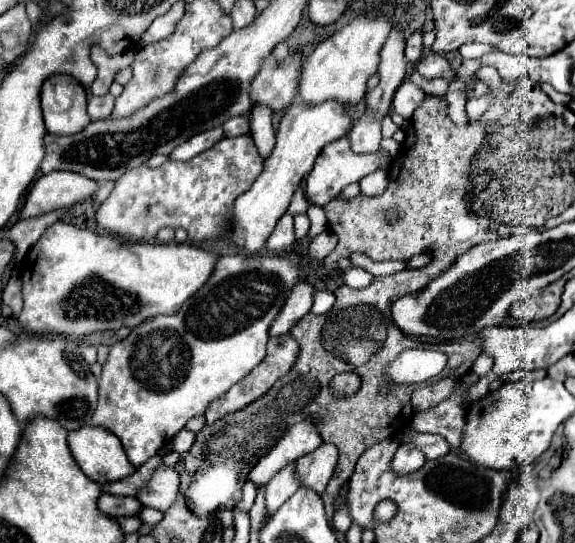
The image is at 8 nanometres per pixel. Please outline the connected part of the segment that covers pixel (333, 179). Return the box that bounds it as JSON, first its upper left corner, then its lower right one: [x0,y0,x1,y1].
[306,137,380,207]

